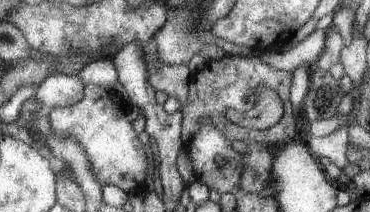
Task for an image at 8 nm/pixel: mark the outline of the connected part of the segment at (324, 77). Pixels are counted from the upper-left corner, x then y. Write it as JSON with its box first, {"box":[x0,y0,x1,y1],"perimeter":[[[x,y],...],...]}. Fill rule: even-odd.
{"box":[303,71,345,121],"perimeter":[[[315,71],[309,75],[309,91],[303,97],[303,117],[311,121],[329,121],[335,117],[337,105],[345,97],[339,89],[339,81],[329,71]]]}

